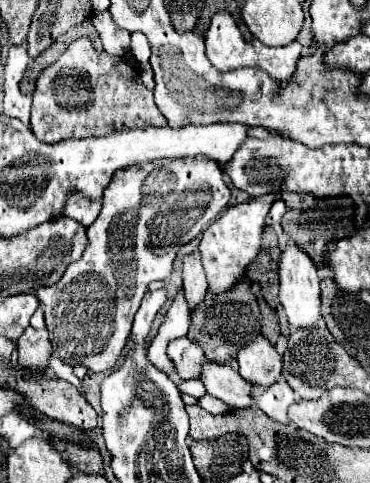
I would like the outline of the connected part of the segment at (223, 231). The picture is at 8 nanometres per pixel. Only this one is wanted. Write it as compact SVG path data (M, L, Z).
M269 192L265 196L249 198L237 206L231 206L223 212L221 218L217 218L205 232L199 244L203 266L207 272L207 282L213 294L227 292L241 276L245 276L247 264L259 254L261 234L265 226L265 214L269 212L271 204L279 198L279 194Z

